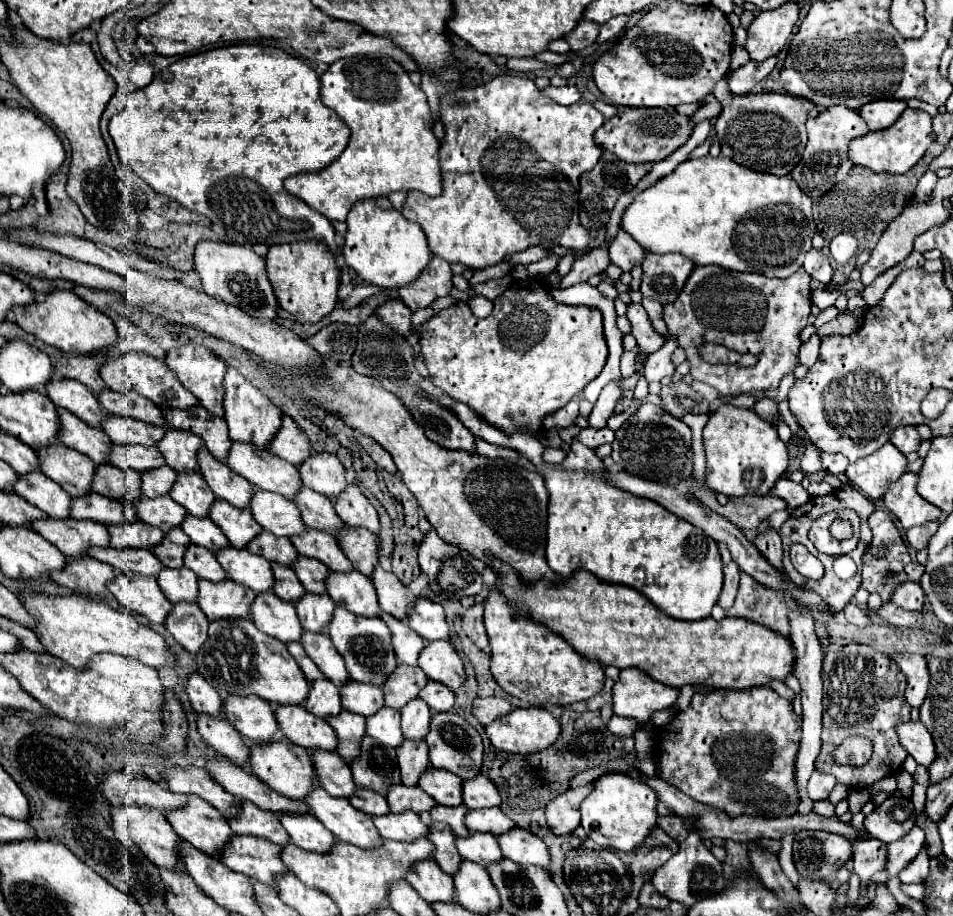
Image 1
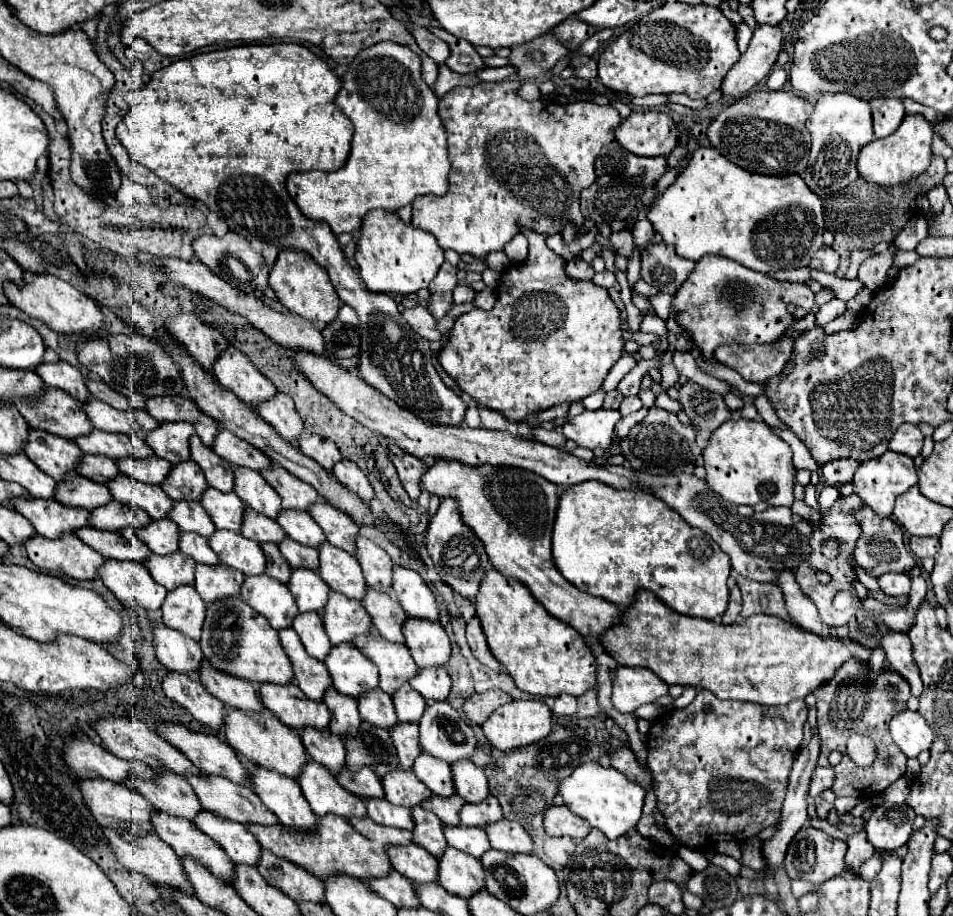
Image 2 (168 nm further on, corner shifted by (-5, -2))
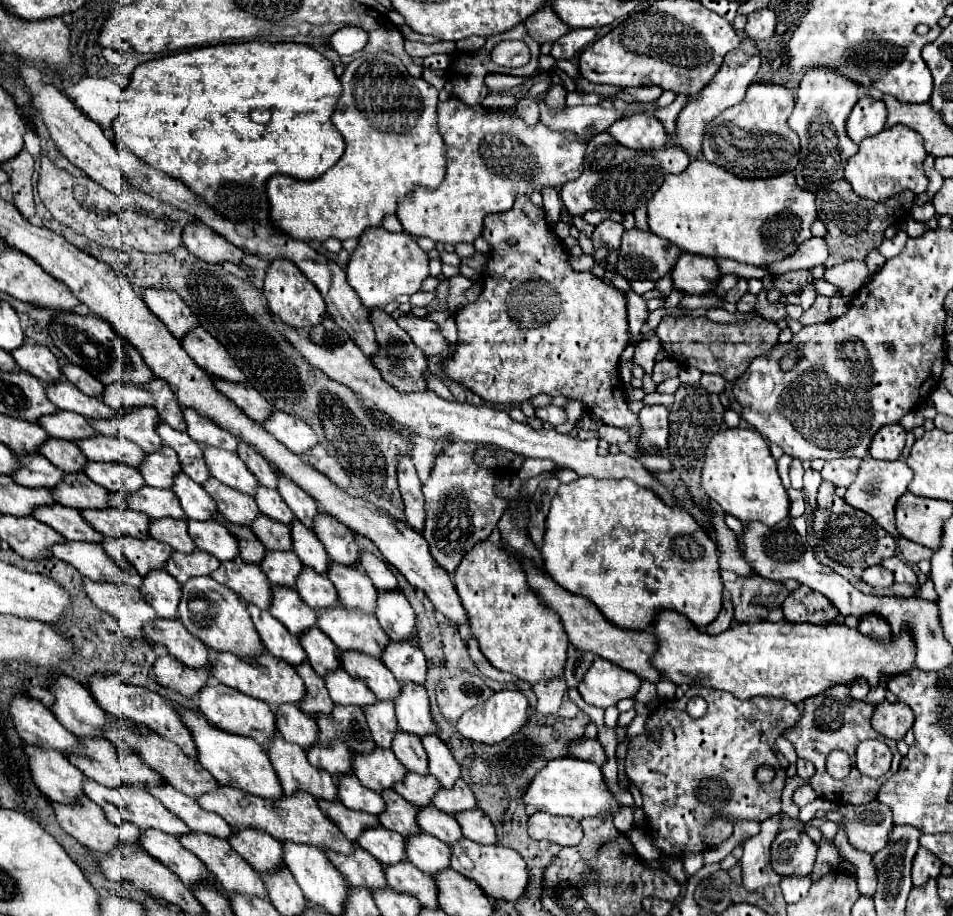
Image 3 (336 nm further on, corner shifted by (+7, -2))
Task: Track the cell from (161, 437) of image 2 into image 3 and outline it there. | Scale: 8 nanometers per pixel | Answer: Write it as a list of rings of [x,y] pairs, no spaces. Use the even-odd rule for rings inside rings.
[[[131,408],[113,420],[89,420],[99,434],[105,436],[123,436],[135,442],[145,452],[157,450],[163,440],[157,436],[155,428],[159,424],[159,414],[155,408]]]

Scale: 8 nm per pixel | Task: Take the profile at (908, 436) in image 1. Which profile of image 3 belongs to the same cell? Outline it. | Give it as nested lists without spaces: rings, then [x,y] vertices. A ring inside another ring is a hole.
[[[887,424],[873,436],[869,456],[875,460],[897,460],[905,448],[905,428],[901,424]]]

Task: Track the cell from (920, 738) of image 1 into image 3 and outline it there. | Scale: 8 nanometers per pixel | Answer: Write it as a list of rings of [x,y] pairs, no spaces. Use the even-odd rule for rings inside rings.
[[[883,700],[881,704],[875,704],[871,724],[879,734],[891,740],[901,740],[905,732],[913,726],[913,718],[913,710],[905,702]]]

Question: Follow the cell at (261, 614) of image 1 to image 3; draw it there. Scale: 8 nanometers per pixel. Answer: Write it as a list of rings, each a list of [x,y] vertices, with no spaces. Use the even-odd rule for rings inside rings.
[[[241,556],[237,560],[221,562],[217,570],[211,572],[211,578],[219,584],[225,584],[231,588],[239,598],[259,606],[261,610],[267,610],[271,604],[271,588],[269,580],[263,574],[259,564],[245,564]]]

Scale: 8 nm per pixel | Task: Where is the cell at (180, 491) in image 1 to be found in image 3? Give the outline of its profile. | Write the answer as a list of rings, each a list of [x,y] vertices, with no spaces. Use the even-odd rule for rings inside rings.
[[[161,446],[157,452],[147,452],[145,460],[137,468],[147,486],[155,488],[171,488],[173,476],[181,472],[177,454],[169,446]]]

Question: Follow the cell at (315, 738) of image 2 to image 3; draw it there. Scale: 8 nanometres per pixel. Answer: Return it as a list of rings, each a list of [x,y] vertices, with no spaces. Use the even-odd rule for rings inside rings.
[[[281,704],[275,712],[277,730],[287,742],[301,744],[301,748],[309,748],[317,740],[317,722],[311,716],[305,716],[295,704]]]

